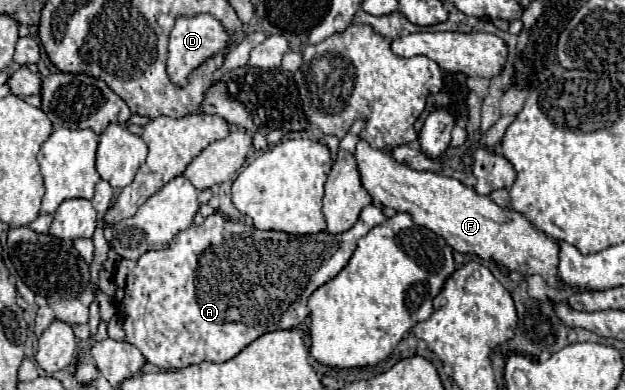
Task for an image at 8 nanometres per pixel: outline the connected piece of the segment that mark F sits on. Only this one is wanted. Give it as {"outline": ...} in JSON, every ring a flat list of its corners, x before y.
{"outline":[[363,140,357,144,355,158,363,188,373,196,373,200,379,200,383,206,397,212,409,212,417,226,425,226,437,236,443,236,453,250,493,260,507,272,519,272,525,278,539,274,551,288,567,288,557,274,559,242,537,230,523,214,497,206,489,196,479,196,473,188,463,186,451,176,443,176,439,172,417,172,399,164,393,156,371,148]]}

